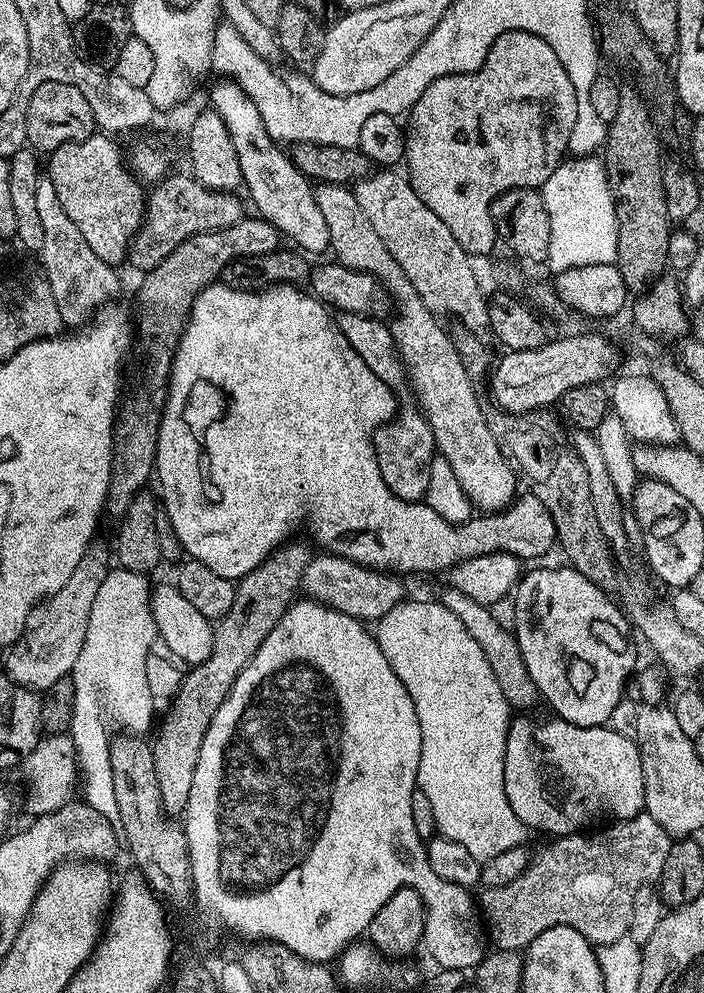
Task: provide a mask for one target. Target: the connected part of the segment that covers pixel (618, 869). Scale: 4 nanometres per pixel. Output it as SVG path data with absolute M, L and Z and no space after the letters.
M641 814L630 820L609 823L587 834L558 836L551 842L553 844L546 845L537 856L535 853L531 857L528 869L514 878L510 886L484 888L478 896L478 908L487 935L490 940L492 935L497 949L506 952L527 949L528 944L534 942L542 930L550 930L550 926L574 926L574 930L578 930L578 934L585 936L593 946L625 939L634 912L634 896L644 885L651 885L664 875L666 858L674 840L666 830L662 830L662 826L658 826L658 822L654 822L654 818Z

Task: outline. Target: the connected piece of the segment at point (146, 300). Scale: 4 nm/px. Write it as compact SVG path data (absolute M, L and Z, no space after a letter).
M245 218L239 220L232 226L225 229L215 229L212 232L199 233L190 237L177 246L173 253L154 266L153 269L145 271L140 284L140 313L134 316L134 328L138 335L135 337L134 344L140 347L140 381L136 384L136 389L132 392L132 397L128 400L128 409L119 413L116 422L116 431L112 442L112 477L110 486L106 494L104 509L107 515L113 516L113 521L120 521L130 510L130 502L140 492L149 487L156 470L156 447L158 446L158 434L160 433L160 423L162 414L166 406L168 397L168 380L172 377L172 367L176 357L176 348L180 344L180 339L184 333L184 327L188 324L188 318L192 314L192 307L202 294L202 290L207 284L215 284L221 279L224 268L230 262L234 262L240 256L253 256L259 252L275 252L281 247L282 237L280 231L271 222L263 218Z

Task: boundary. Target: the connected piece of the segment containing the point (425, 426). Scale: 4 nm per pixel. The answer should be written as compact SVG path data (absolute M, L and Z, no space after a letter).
M341 312L338 323L344 335L348 337L350 346L358 350L358 354L390 386L398 397L398 411L395 417L383 424L379 430L372 435L374 454L378 460L378 470L382 472L382 482L390 486L390 490L398 498L403 500L424 500L424 495L430 484L430 466L432 460L438 455L434 434L430 430L430 422L420 411L412 385L408 382L408 371L400 361L400 355L396 349L396 343L392 337L392 329L387 323L384 324L372 314L362 312Z

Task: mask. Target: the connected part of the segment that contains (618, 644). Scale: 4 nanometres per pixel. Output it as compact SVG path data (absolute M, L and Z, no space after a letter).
M571 566L563 567L523 573L514 592L516 641L537 693L557 717L578 727L607 725L636 664L630 620L609 593Z

